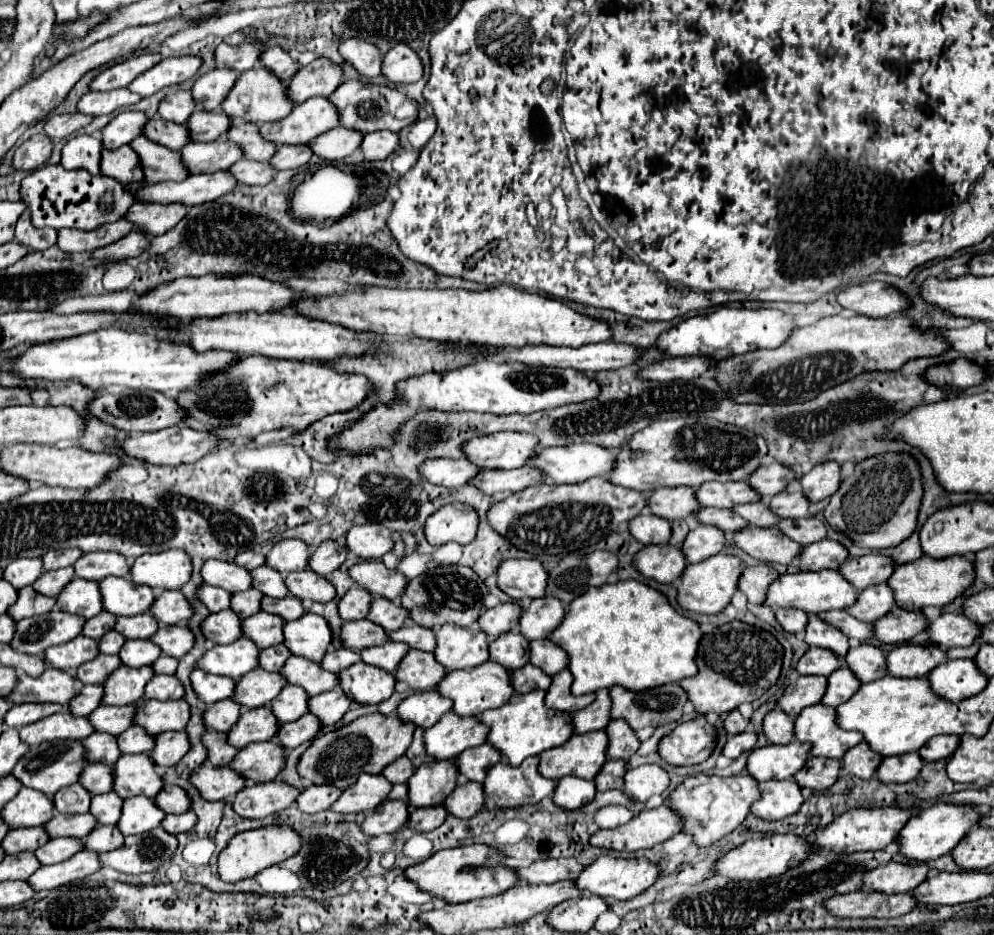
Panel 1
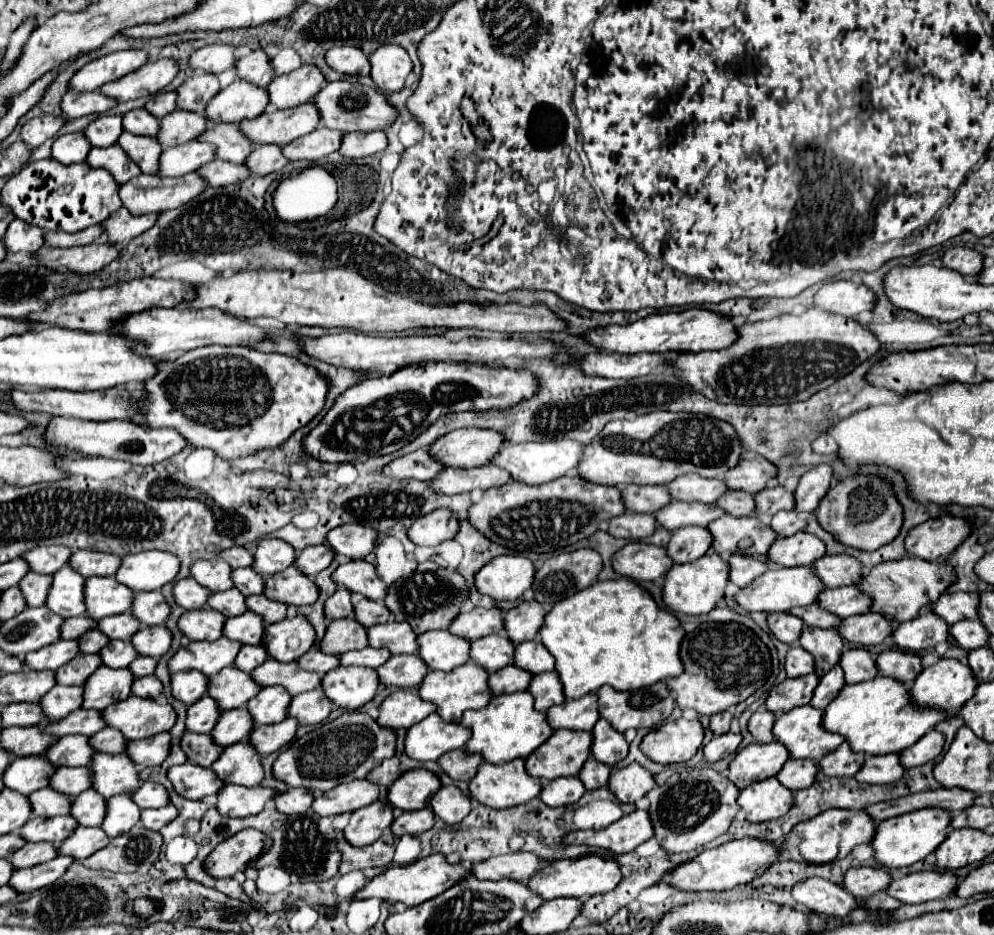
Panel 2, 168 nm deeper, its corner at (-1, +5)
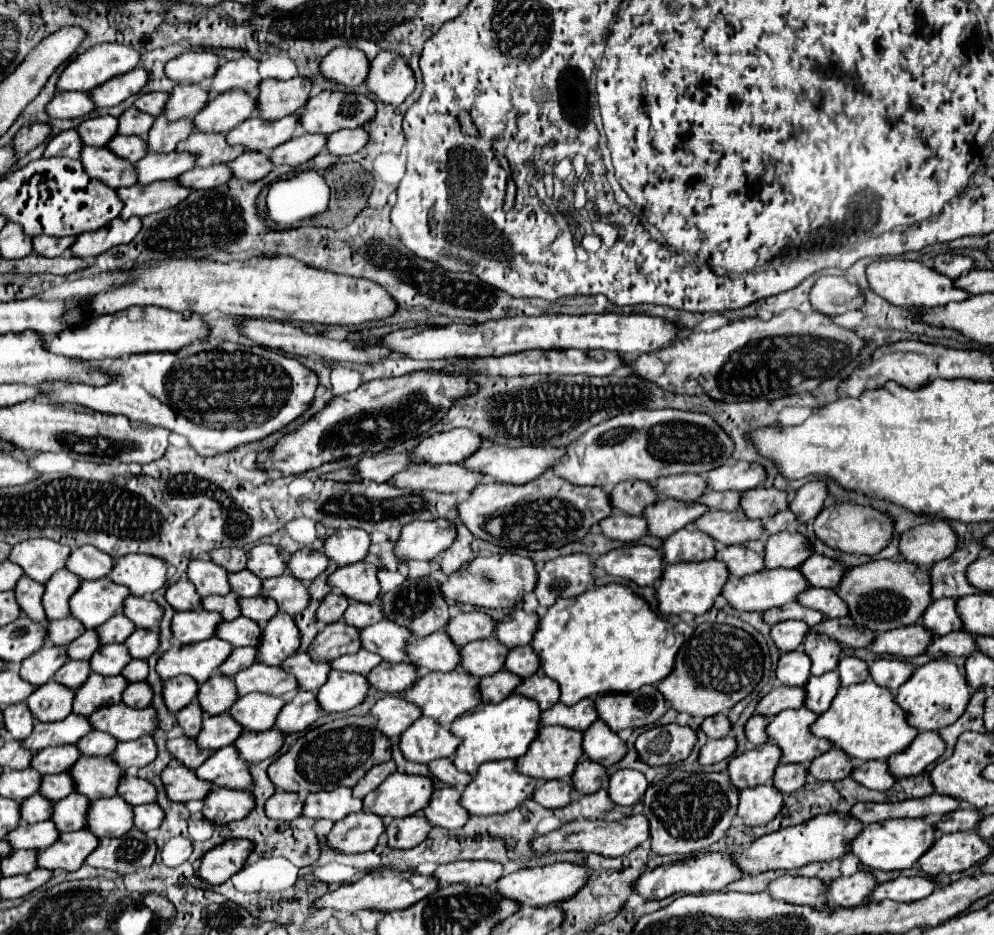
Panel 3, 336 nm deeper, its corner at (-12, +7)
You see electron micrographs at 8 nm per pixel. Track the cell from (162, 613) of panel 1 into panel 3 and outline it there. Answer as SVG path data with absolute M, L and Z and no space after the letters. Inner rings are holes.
M130 595L124 601L124 615L134 621L136 627L152 629L158 627L164 615L164 609L154 601L154 599L144 599L144 597L134 597Z

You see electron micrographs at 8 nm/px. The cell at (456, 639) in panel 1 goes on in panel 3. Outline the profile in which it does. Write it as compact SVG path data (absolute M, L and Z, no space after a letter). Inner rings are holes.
M436 631L428 637L412 639L408 645L410 663L426 671L454 671L460 665L460 647L446 631Z

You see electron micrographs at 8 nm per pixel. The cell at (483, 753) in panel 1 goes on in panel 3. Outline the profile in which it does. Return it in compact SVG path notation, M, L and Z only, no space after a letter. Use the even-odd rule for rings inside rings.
M436 759L430 763L430 771L436 779L452 785L452 787L466 787L472 781L470 773L458 771L452 759Z

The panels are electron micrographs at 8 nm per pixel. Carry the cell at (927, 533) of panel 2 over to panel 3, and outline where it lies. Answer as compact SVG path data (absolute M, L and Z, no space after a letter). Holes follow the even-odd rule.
M928 521L900 537L900 553L918 565L932 565L956 551L956 533L948 521Z

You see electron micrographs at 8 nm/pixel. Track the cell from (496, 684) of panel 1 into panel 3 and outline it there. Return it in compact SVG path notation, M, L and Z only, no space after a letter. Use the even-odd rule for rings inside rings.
M450 671L450 673L426 673L420 677L412 689L404 693L404 697L412 703L416 703L426 717L436 719L440 725L450 727L452 721L468 711L472 711L476 705L482 703L480 695L480 679L474 675L468 675L464 671Z

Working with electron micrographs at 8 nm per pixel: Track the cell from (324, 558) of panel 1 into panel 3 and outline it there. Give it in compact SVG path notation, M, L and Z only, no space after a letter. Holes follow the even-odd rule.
M300 549L296 551L290 561L288 561L288 567L292 571L292 575L298 575L300 581L304 583L312 583L322 571L326 571L328 567L328 557L324 555L324 551L316 551L316 549Z

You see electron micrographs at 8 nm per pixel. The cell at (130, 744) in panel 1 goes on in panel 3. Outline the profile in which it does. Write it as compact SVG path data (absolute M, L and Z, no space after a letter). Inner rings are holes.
M90 731L76 745L80 747L82 755L112 755L118 745L118 739L114 739L112 735L108 735L104 731Z

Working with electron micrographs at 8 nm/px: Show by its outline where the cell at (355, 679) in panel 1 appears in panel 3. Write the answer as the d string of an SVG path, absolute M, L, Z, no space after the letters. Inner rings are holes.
M330 671L328 681L318 691L318 699L320 707L324 707L326 713L338 713L360 705L366 699L368 691L370 685L364 675Z

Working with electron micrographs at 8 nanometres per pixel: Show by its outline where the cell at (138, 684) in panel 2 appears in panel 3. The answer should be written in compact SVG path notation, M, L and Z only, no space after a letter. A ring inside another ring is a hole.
M146 681L130 683L122 701L130 707L148 707L152 703L152 687Z

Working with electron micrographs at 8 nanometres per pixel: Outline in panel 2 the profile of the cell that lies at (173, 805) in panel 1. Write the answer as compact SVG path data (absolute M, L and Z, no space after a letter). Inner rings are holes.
M145 781L141 783L141 787L131 793L131 799L133 803L137 803L141 809L147 809L147 807L163 807L163 805L169 805L169 799L167 799L167 791L163 785L159 783L153 783L153 781Z

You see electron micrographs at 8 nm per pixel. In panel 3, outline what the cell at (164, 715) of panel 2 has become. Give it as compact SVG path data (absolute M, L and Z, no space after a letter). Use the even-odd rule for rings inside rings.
M124 703L102 707L100 711L94 711L90 719L94 729L110 733L118 741L132 741L142 735L152 735L160 725L158 711L154 707L136 709Z

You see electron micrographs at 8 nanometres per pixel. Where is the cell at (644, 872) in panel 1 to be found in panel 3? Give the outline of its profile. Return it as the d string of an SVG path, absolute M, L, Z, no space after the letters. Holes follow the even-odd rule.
M552 863L552 865L522 869L504 875L504 879L496 883L496 887L500 895L506 895L508 899L516 899L522 905L544 907L550 903L562 903L564 899L572 899L572 895L576 895L586 883L588 883L588 867L584 863Z

